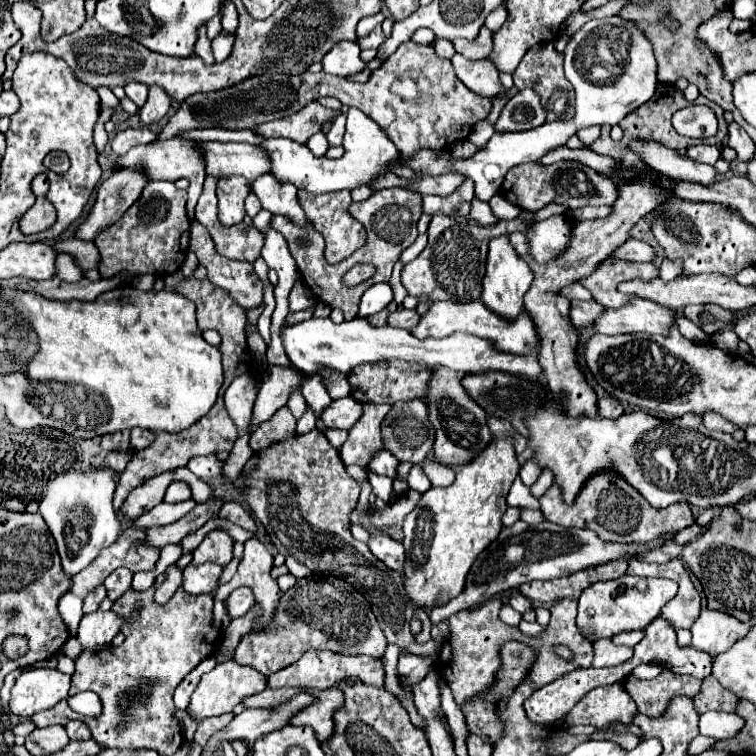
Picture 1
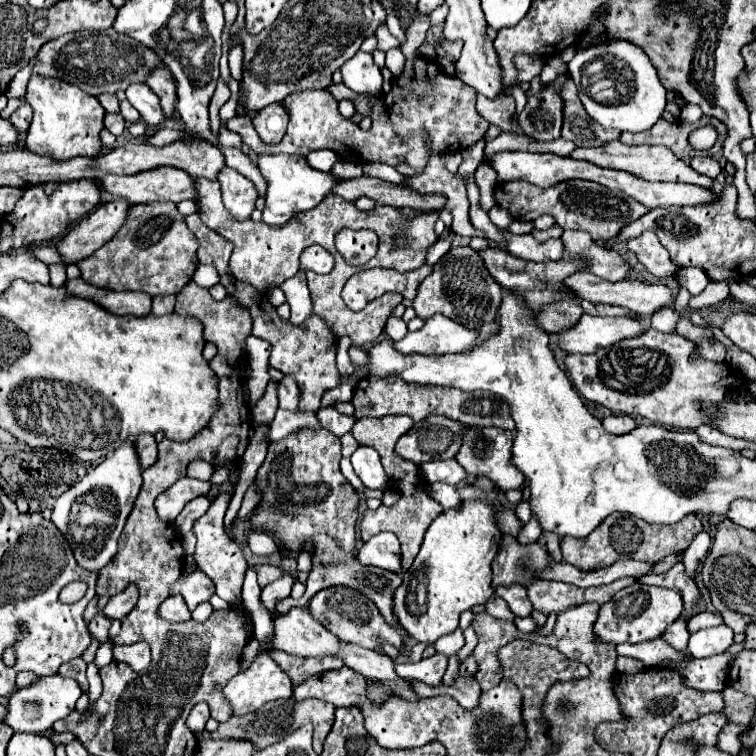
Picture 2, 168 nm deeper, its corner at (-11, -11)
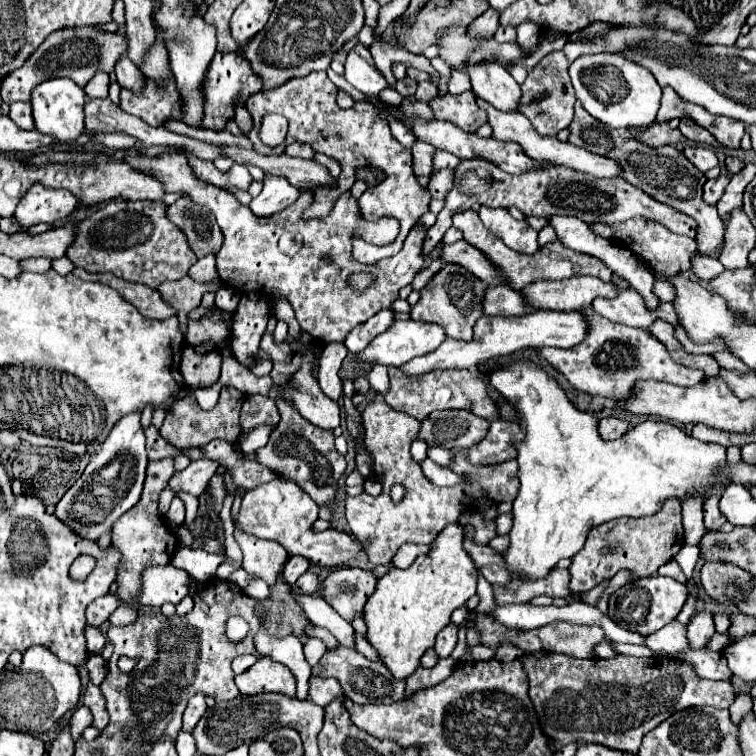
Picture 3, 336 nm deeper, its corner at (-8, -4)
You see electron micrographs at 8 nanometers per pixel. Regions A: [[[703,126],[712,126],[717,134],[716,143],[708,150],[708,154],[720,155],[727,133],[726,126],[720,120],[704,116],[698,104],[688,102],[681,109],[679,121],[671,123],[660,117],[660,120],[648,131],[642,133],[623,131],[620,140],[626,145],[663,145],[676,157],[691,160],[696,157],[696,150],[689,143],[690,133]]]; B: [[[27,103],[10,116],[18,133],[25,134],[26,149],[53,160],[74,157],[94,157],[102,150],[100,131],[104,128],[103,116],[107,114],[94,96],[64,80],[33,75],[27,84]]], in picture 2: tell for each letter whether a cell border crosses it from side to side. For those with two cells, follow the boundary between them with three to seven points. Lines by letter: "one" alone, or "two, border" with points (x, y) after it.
A: two, border (703, 115), (693, 123), (682, 124), (679, 120)
B: two, border (26, 103), (31, 107), (32, 111), (32, 118), (27, 127), (26, 135)

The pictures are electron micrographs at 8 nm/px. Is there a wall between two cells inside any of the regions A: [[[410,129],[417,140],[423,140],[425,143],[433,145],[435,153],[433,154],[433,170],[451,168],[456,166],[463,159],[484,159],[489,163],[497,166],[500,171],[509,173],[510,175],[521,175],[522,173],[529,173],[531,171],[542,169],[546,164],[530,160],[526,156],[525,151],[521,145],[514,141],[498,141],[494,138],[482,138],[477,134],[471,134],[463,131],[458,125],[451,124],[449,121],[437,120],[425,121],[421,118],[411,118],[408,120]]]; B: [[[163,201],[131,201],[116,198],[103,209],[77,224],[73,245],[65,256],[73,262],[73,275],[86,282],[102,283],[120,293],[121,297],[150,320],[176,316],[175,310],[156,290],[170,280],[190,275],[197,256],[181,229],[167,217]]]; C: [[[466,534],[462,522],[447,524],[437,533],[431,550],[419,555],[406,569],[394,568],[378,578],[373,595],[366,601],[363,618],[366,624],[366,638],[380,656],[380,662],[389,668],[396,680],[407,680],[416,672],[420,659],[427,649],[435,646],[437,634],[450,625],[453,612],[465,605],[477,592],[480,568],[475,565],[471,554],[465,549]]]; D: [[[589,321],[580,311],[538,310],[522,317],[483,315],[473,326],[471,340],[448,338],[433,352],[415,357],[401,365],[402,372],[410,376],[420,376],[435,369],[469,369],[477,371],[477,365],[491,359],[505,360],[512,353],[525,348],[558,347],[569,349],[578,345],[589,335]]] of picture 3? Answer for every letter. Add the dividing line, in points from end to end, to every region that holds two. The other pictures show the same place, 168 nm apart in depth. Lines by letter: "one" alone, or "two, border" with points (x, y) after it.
A: two, border (435, 150), (442, 148), (455, 154), (460, 159)
B: two, border (75, 268), (79, 267), (91, 273), (110, 272), (125, 280), (141, 282), (155, 289)
C: one
D: one

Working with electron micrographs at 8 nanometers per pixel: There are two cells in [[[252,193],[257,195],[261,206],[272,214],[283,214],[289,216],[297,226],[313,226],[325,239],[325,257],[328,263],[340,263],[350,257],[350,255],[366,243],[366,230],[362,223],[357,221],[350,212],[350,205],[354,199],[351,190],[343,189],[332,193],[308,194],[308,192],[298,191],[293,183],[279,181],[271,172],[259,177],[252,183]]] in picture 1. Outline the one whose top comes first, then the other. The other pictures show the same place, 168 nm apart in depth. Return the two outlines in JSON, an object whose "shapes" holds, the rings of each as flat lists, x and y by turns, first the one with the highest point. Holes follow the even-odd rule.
{"shapes":[[[271,172,259,177,252,183,252,193,257,195,261,206,272,214,289,216,297,226,310,227,311,221,299,205,299,191,293,183,279,181]],[[343,189,316,195,299,191,298,201,315,231,321,233,323,239,325,239,324,255,328,263,340,263,340,261,344,261,344,259,347,259,352,253,357,252,360,247,365,245,367,238,365,227,350,212,350,205,354,202,351,190]]]}

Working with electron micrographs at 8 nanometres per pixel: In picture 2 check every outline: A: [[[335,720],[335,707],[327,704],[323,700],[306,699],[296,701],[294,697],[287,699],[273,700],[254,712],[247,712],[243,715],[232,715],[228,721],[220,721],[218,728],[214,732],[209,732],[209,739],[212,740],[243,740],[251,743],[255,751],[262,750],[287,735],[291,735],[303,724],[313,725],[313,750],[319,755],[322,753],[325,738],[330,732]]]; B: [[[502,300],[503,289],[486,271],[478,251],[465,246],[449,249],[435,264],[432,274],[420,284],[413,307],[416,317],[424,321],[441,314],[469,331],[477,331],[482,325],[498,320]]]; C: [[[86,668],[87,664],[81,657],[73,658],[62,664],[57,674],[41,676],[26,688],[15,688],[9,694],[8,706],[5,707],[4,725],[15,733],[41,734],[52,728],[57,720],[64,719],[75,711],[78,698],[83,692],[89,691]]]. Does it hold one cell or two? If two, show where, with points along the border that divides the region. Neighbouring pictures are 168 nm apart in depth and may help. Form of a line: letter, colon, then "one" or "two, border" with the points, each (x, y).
A: one
B: one
C: two, border (57, 674), (73, 678), (79, 684), (82, 692)

